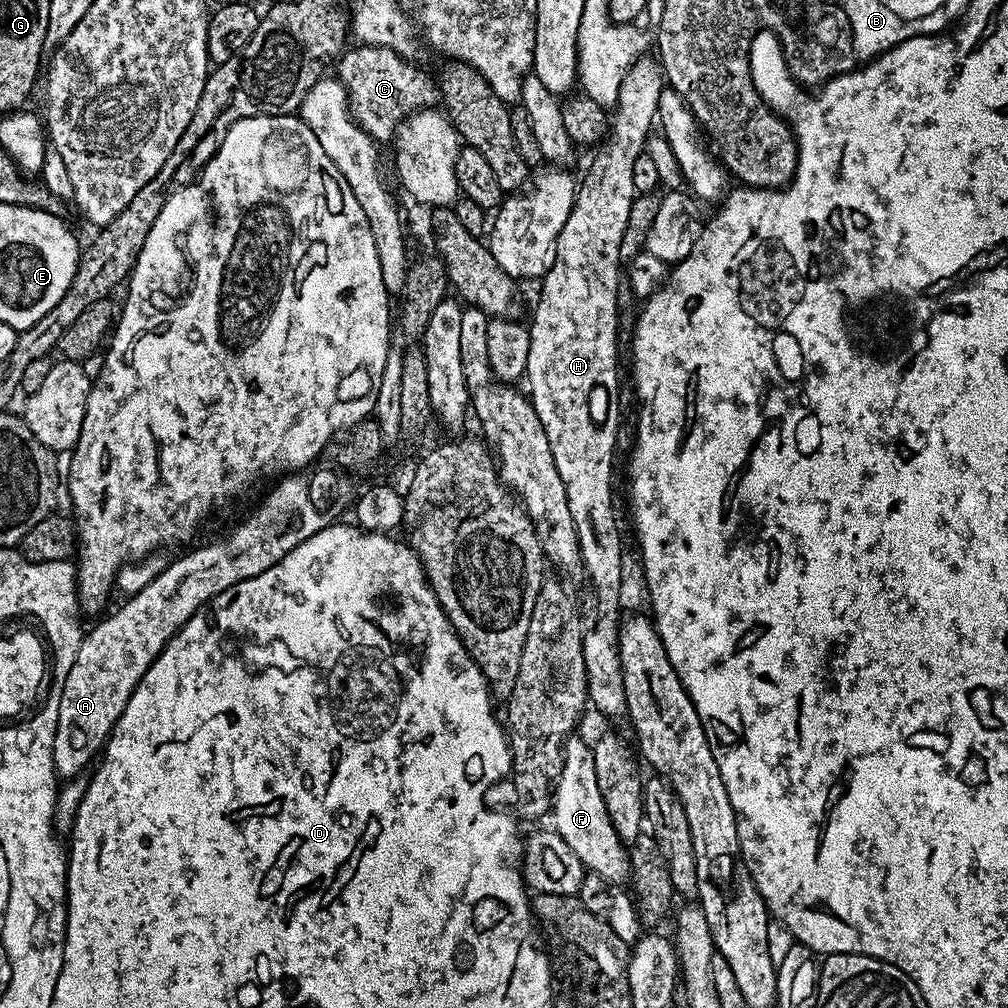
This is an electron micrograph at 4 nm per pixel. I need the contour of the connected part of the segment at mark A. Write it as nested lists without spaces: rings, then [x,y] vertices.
[[[329,467],[296,470],[280,478],[285,480],[278,481],[265,494],[264,501],[225,540],[212,540],[209,544],[178,557],[173,564],[172,561],[165,563],[164,569],[156,575],[154,582],[150,582],[140,592],[131,593],[125,599],[128,601],[117,612],[110,613],[105,620],[98,621],[89,632],[87,629],[83,633],[74,666],[70,666],[70,674],[66,674],[66,686],[62,690],[62,702],[58,706],[58,726],[52,747],[57,777],[79,777],[80,771],[101,755],[104,745],[108,743],[108,736],[112,733],[112,727],[118,722],[122,710],[126,710],[126,702],[130,702],[130,694],[134,694],[140,679],[146,674],[146,670],[150,670],[158,654],[162,654],[170,638],[174,638],[176,631],[199,608],[207,606],[218,594],[230,590],[230,586],[238,586],[238,582],[246,582],[246,578],[258,578],[262,570],[270,570],[270,566],[282,562],[282,558],[286,558],[286,554],[290,554],[294,546],[306,542],[306,538],[337,523],[347,508],[349,511],[354,500],[352,484],[343,471]]]

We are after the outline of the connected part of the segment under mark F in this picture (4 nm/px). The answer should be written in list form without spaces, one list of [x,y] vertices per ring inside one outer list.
[[[573,734],[564,741],[564,760],[558,765],[558,779],[554,784],[554,799],[550,809],[551,819],[556,819],[554,831],[563,838],[566,846],[578,854],[589,873],[597,872],[596,876],[613,884],[623,885],[632,875],[632,862],[625,841],[614,830],[610,814],[606,810],[606,802],[602,790],[598,790],[598,774],[594,772],[594,754],[592,744],[584,741],[580,734]]]

